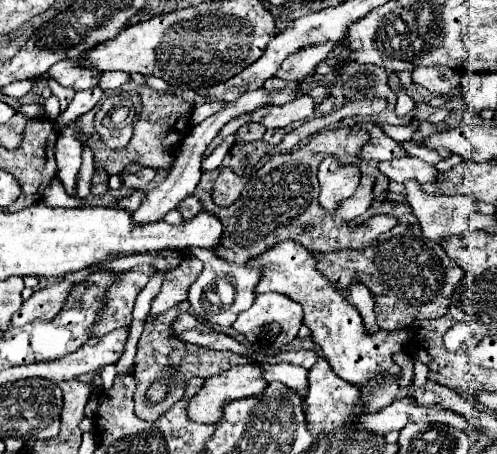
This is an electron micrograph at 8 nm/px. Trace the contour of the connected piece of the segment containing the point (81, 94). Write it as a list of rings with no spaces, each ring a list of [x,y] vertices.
[[[100,86],[88,88],[88,90],[78,90],[78,92],[74,94],[72,102],[68,104],[68,108],[58,114],[56,124],[58,124],[58,126],[62,126],[62,124],[64,124],[64,126],[74,124],[76,118],[82,116],[82,114],[86,114],[86,112],[90,112],[90,110],[102,100],[102,96],[104,96],[104,90],[102,90]]]

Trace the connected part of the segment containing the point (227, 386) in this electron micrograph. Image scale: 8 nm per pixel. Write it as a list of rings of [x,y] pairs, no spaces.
[[[240,364],[206,380],[204,388],[190,400],[188,416],[196,422],[220,420],[220,406],[242,396],[260,396],[268,382],[264,380],[262,364]]]

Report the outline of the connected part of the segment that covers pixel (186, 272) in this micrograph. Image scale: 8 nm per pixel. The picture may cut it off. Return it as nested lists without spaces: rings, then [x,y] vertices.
[[[182,262],[178,268],[166,272],[162,288],[160,288],[158,296],[152,300],[152,308],[150,308],[148,316],[150,318],[160,316],[168,308],[184,302],[188,298],[188,288],[192,286],[192,282],[198,278],[200,272],[202,272],[202,268],[194,266],[194,262]]]

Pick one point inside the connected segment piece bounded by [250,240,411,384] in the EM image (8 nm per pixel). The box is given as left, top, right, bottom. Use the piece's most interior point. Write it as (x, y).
(337, 327)

